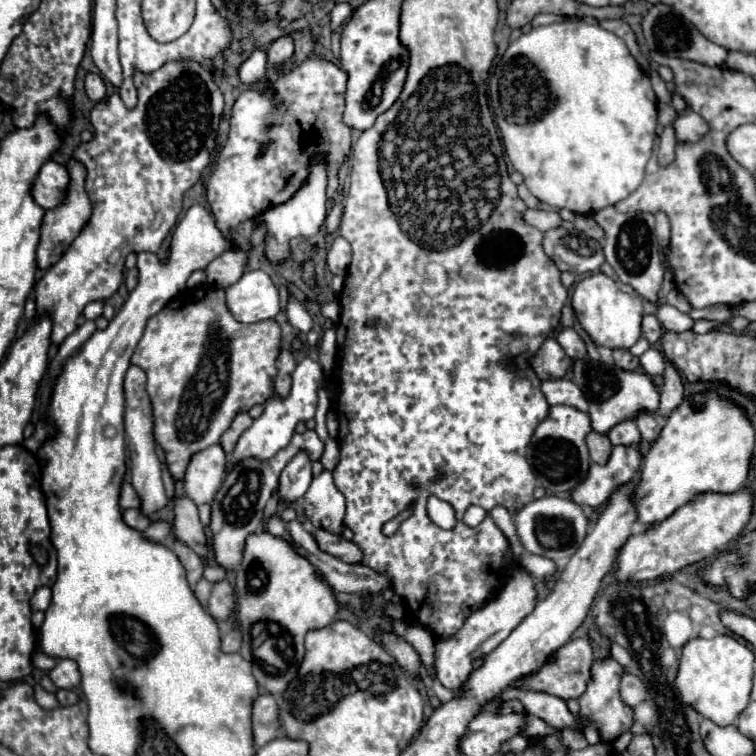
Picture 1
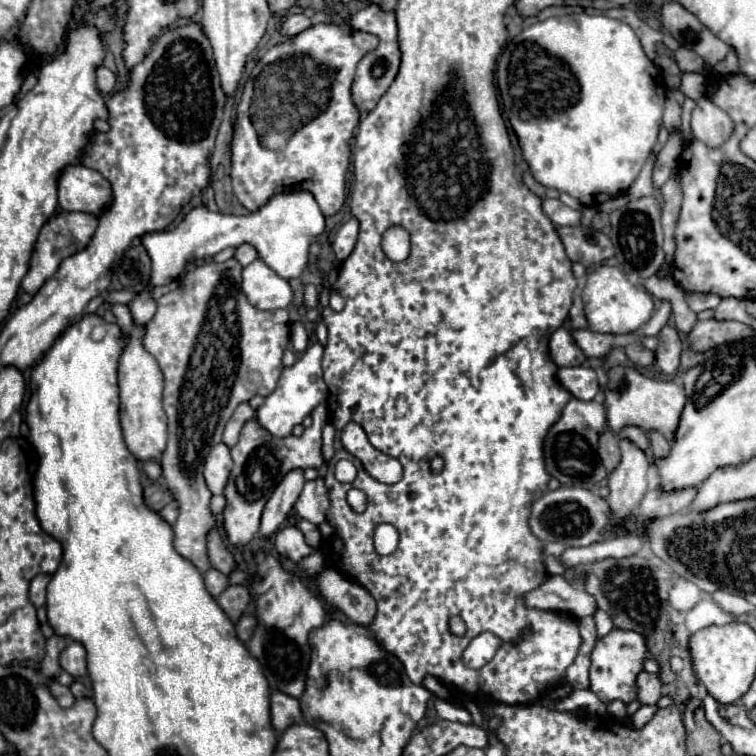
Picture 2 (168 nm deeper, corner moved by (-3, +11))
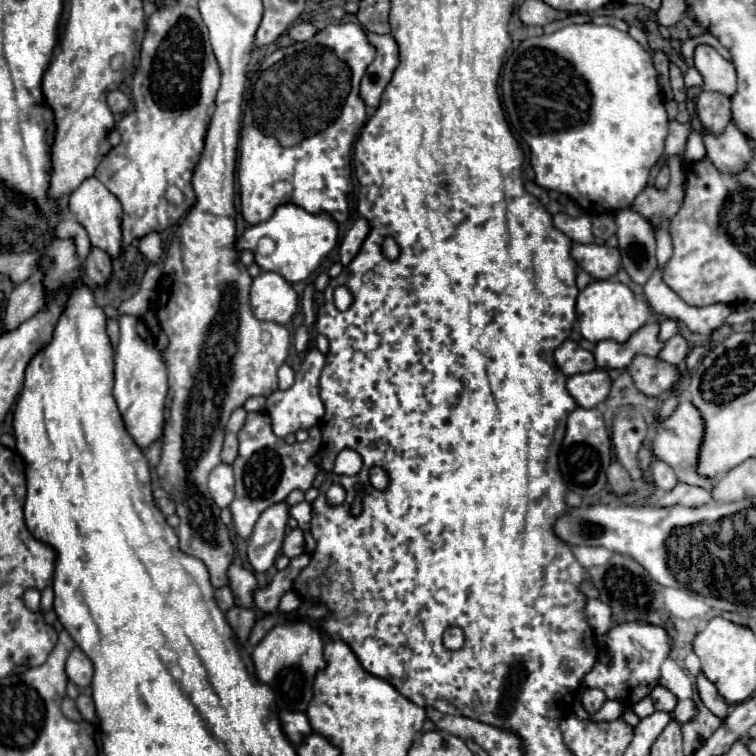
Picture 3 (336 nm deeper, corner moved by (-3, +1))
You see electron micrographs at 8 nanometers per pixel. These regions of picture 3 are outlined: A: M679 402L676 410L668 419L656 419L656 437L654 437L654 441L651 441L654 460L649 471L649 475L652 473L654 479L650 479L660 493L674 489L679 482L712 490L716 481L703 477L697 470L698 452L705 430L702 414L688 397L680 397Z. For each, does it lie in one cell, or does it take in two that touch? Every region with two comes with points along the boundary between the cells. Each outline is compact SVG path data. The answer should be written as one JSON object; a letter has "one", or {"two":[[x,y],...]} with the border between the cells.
{"A":{"two":[[654,459],[660,459],[665,462],[679,481]]}}

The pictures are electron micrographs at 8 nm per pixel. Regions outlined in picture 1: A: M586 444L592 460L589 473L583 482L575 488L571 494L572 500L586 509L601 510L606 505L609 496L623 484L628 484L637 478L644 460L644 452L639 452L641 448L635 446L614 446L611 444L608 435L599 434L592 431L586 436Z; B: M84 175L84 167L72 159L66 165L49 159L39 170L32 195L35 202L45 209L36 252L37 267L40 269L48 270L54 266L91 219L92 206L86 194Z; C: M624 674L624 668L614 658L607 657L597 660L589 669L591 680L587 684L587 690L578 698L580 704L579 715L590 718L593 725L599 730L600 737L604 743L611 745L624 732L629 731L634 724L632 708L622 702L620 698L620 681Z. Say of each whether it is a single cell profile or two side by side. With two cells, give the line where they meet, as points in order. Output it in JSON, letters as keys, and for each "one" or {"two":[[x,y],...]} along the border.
{"A":{"two":[[613,447],[607,461],[603,464],[592,463]]},"B":{"two":[[66,165],[66,170],[69,174],[66,196],[56,207],[45,211]]},"C":"one"}

